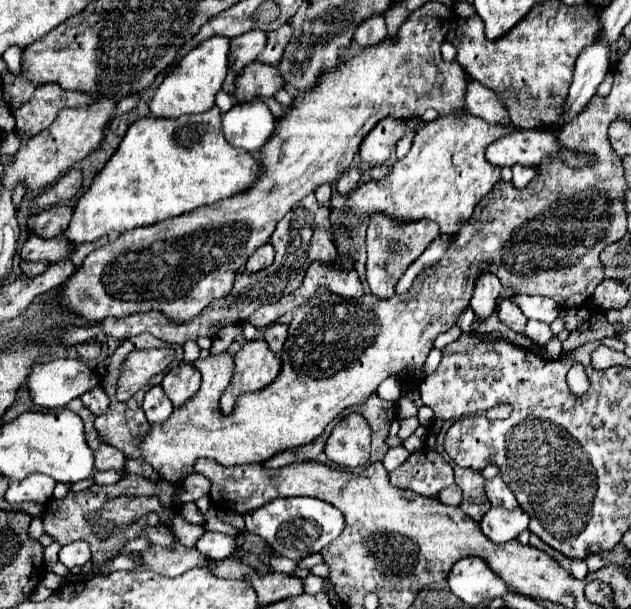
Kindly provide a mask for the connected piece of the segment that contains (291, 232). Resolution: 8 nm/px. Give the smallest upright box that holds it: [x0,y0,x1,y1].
[63,194,337,346]

